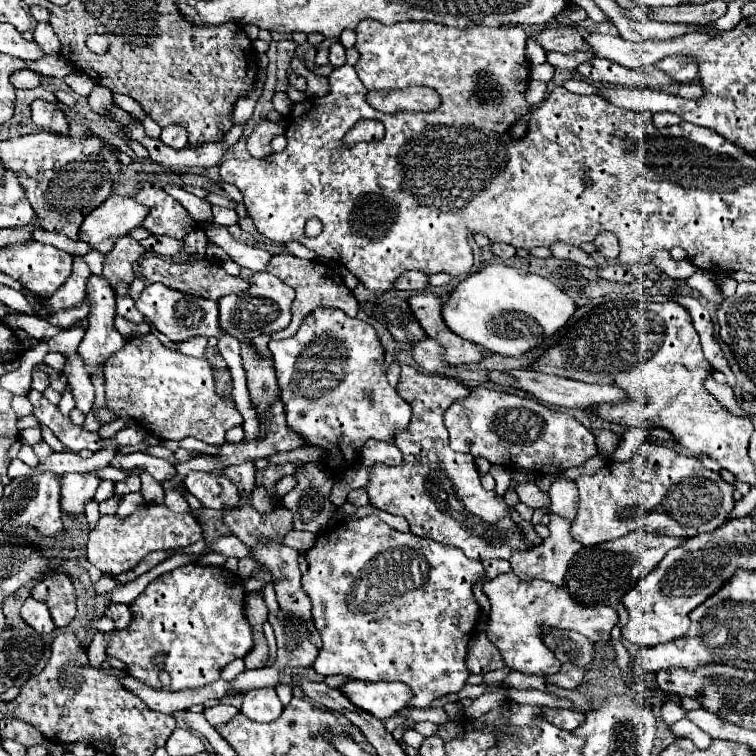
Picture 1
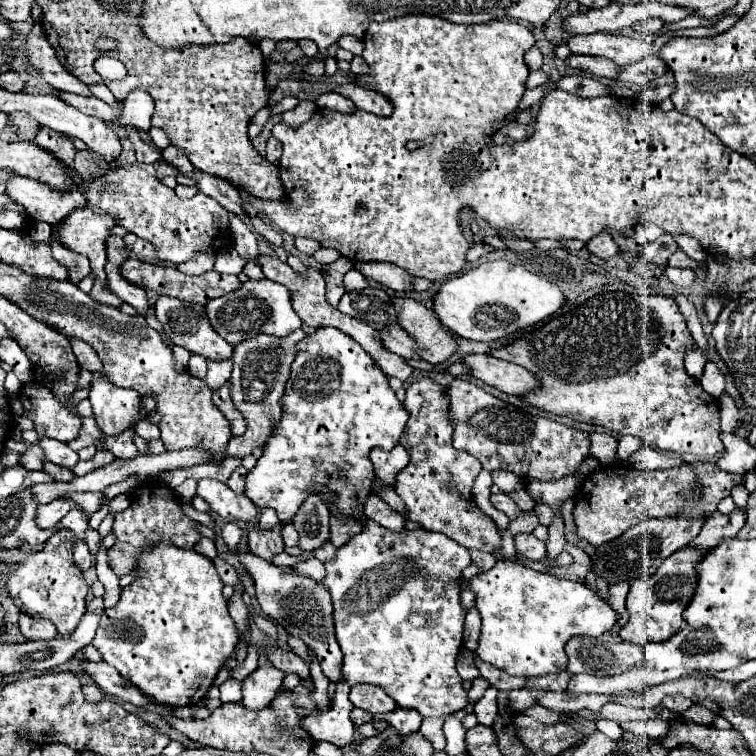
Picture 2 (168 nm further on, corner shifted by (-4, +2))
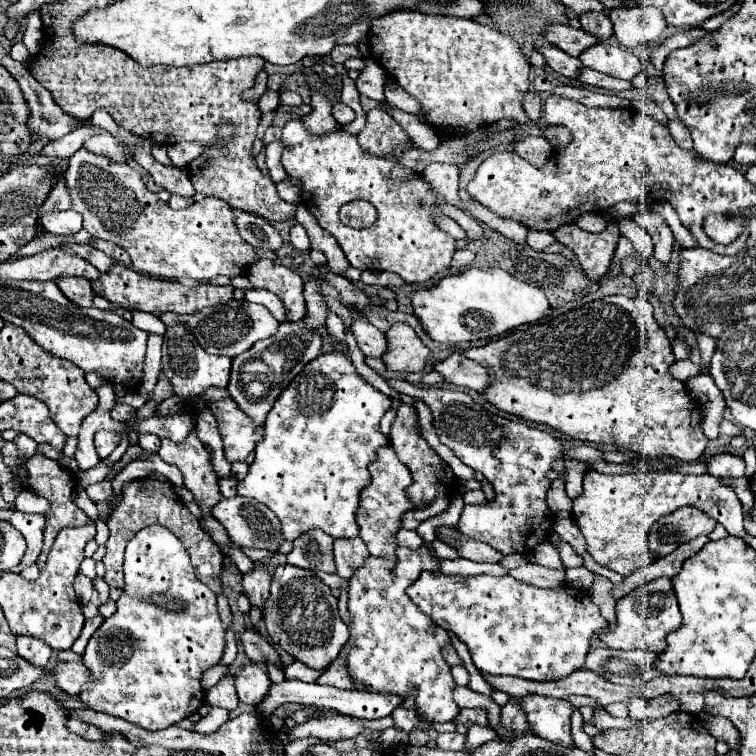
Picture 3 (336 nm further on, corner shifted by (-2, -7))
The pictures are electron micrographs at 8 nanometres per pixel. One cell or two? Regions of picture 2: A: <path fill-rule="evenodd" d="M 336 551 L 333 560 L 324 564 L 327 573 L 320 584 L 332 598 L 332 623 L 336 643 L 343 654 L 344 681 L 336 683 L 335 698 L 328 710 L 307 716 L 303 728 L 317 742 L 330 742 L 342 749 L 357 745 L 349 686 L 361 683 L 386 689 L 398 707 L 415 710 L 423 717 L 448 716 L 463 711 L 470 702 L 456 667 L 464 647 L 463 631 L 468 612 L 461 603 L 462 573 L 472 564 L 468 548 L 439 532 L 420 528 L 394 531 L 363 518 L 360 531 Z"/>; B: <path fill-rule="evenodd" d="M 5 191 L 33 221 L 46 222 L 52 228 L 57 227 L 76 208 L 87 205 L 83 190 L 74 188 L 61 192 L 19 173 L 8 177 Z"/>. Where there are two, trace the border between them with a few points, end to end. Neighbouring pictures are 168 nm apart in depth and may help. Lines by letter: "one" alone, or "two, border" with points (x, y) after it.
A: one
B: one

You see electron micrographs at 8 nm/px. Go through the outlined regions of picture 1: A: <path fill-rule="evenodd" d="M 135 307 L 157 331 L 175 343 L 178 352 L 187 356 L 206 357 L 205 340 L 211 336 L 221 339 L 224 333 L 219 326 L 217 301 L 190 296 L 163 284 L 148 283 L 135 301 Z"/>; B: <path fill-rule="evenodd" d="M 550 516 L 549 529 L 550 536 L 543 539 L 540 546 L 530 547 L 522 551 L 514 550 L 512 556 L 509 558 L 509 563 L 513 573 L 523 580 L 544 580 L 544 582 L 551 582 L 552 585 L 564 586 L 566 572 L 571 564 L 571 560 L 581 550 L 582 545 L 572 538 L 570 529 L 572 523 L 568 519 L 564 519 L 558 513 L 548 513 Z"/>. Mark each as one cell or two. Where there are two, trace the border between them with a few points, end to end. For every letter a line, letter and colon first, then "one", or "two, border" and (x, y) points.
A: two, border (205, 339), (201, 336), (195, 336), (186, 341), (175, 343)
B: one

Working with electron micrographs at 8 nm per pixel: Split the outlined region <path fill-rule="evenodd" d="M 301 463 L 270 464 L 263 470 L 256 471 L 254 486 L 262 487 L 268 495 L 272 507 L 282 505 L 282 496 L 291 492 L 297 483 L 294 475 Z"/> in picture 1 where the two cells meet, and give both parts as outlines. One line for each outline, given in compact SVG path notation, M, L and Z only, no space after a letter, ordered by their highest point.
M287 463L287 464L270 464L263 470L256 471L254 486L256 488L262 487L268 495L272 507L282 505L282 496L275 494L275 486L284 476L292 476L297 473L297 469L301 468L301 463Z
M294 475L292 476L284 476L277 482L275 486L275 494L277 496L285 496L285 494L291 492L297 483L297 479L295 479Z

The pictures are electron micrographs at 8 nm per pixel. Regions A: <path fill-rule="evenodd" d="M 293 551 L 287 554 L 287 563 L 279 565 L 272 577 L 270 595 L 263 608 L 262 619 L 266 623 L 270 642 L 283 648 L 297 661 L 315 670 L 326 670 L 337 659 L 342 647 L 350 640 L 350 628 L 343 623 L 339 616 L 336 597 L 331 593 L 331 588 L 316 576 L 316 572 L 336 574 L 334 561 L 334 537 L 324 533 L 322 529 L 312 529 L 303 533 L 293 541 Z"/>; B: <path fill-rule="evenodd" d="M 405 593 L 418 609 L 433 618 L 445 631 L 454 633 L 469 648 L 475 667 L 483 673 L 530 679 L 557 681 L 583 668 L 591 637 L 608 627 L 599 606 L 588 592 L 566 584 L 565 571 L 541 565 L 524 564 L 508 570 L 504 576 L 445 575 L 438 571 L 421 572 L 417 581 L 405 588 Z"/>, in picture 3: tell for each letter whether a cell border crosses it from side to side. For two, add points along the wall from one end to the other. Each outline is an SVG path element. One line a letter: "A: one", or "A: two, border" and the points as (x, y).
A: two, border (287, 562), (301, 565), (315, 572)
B: two, border (508, 574), (528, 584), (541, 587), (554, 587), (566, 584)

